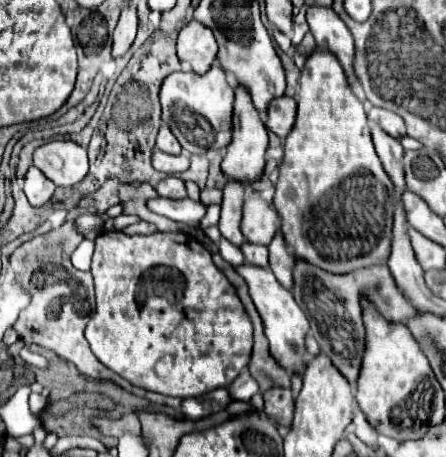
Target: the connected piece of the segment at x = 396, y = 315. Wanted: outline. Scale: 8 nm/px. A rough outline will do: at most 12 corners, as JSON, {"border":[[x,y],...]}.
{"border":[[388,265],[292,267],[292,295],[342,375],[358,379],[360,293],[392,323],[412,305]]}

